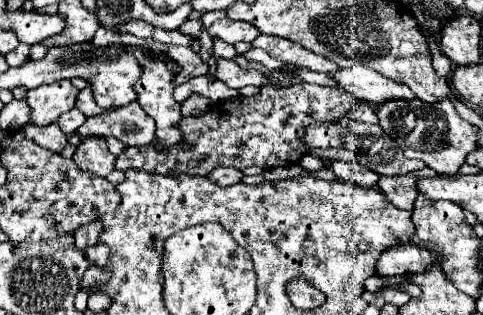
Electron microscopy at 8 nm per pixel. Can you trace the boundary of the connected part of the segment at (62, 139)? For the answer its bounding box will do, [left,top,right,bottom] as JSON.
[22,124,66,152]

